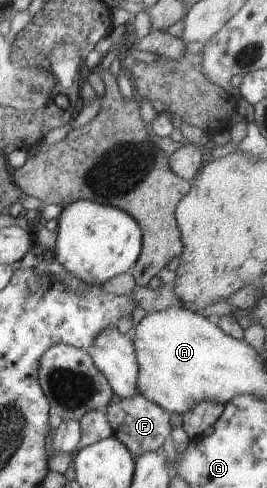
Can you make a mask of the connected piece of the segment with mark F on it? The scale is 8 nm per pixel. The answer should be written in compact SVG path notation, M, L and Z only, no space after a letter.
M135 393L131 398L113 398L105 406L105 416L111 426L112 435L125 445L134 458L143 452L160 449L172 427L169 425L169 413L153 402L145 400L141 394Z

